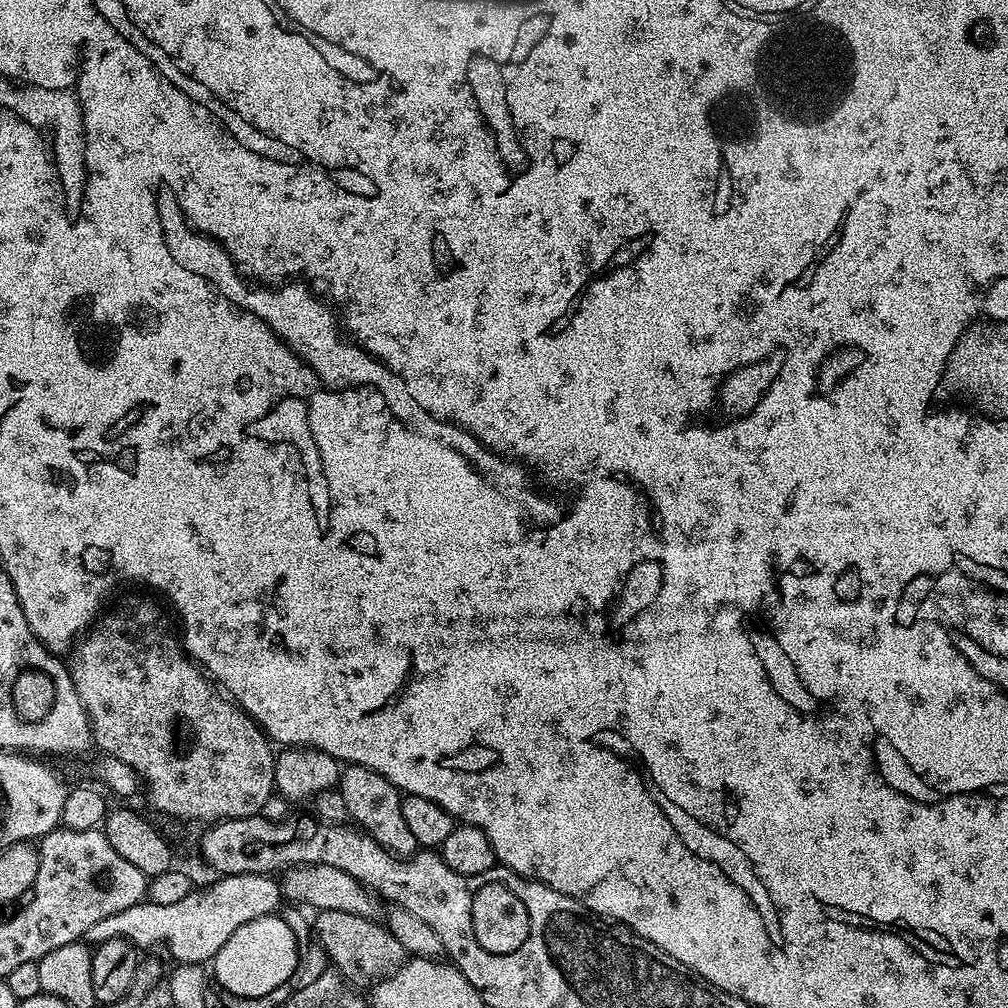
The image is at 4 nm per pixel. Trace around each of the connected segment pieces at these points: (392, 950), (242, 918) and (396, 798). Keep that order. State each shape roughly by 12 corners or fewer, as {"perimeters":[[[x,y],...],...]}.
{"perimeters":[[[325,908],[314,936],[331,967],[357,990],[406,959],[374,920]],[[258,872],[220,876],[170,906],[135,904],[86,937],[161,944],[207,965],[238,926],[281,907]],[[361,764],[341,771],[349,817],[383,851],[415,857],[402,793]]]}

